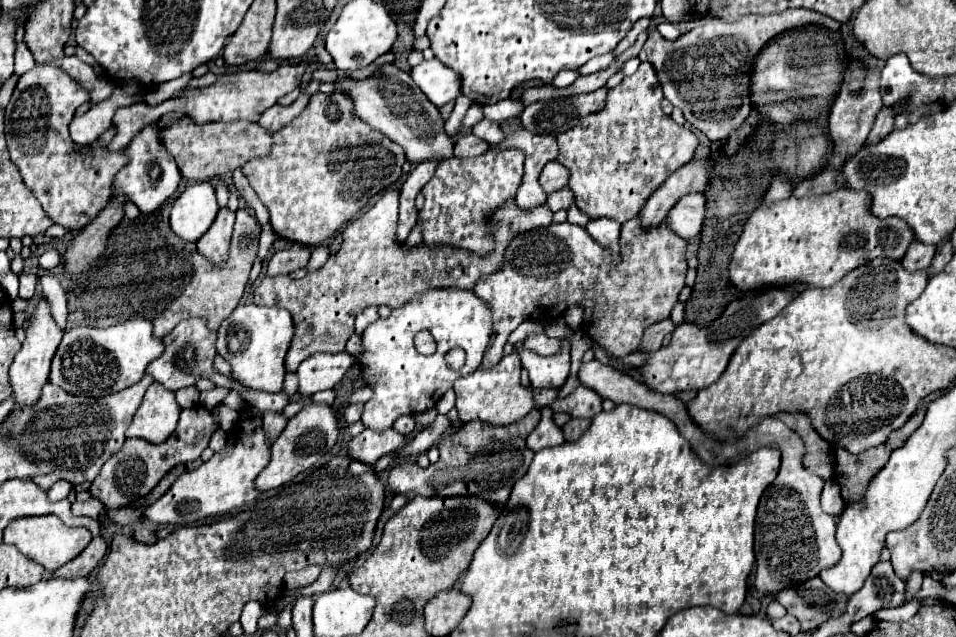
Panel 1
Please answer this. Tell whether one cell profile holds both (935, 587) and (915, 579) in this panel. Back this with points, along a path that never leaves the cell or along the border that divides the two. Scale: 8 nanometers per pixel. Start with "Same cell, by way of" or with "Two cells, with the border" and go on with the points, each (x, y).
Two cells, with the border (914, 598), (914, 596), (917, 594), (917, 591), (921, 589), (924, 575)

